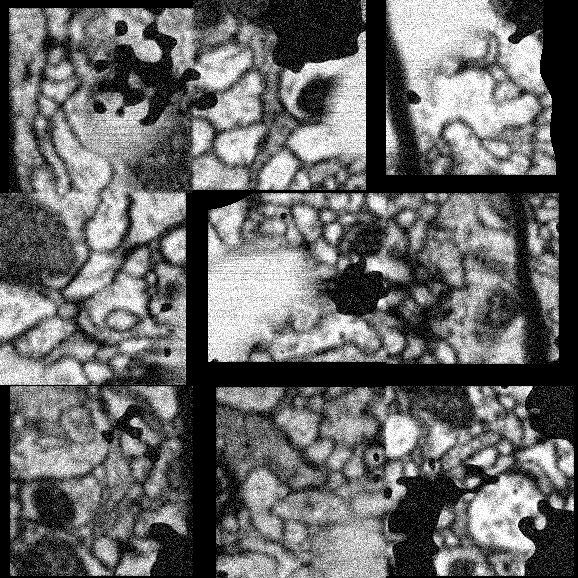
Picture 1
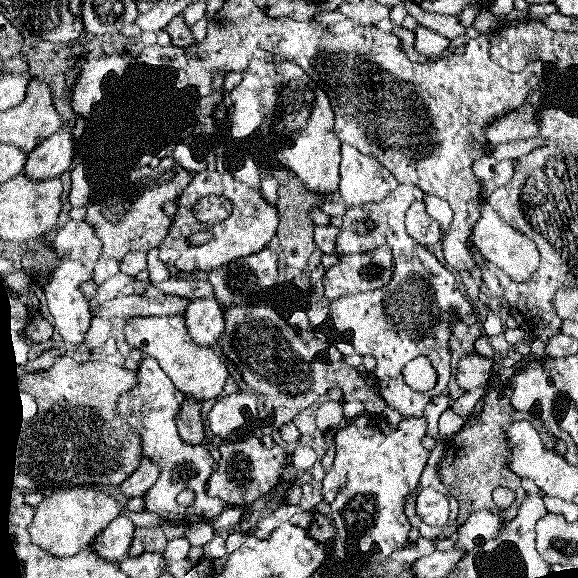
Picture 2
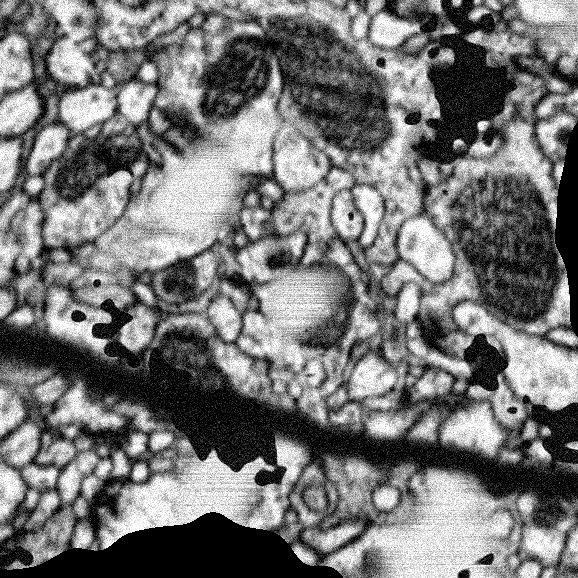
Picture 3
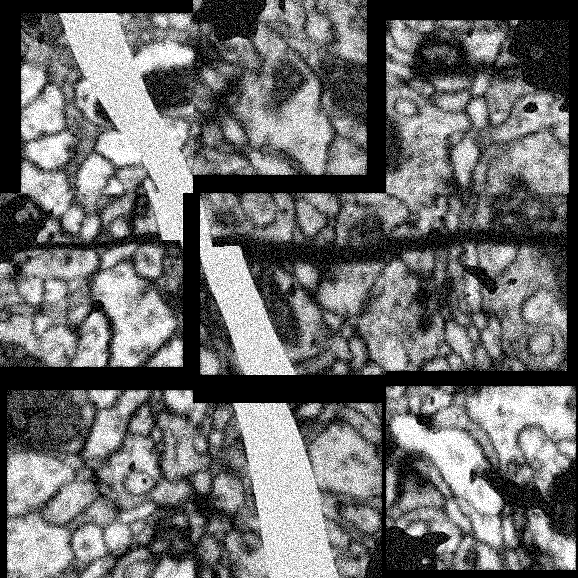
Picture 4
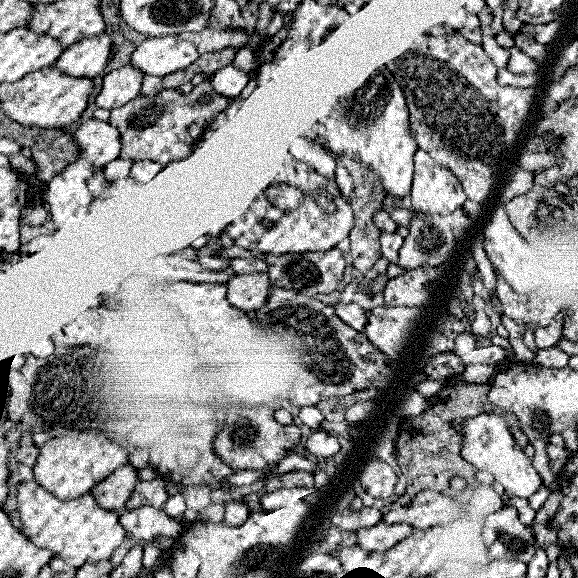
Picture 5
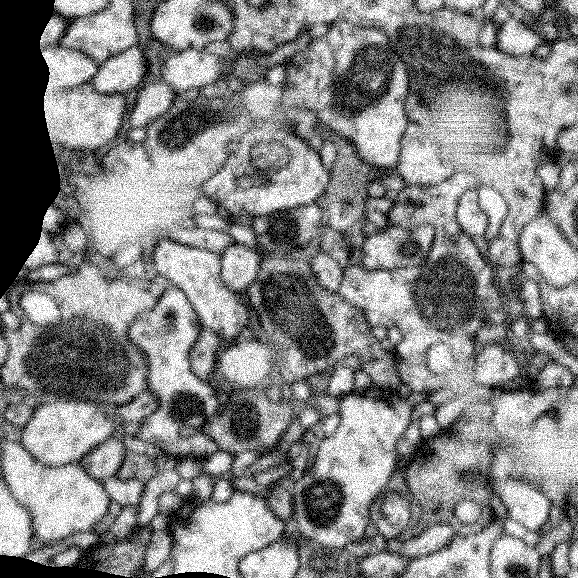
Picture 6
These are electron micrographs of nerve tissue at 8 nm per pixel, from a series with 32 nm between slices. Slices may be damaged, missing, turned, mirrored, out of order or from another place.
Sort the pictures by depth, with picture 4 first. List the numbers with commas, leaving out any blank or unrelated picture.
4, 1, 5, 2, 6, 3

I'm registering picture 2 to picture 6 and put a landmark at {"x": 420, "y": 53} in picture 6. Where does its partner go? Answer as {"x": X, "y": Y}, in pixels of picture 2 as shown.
{"x": 338, "y": 78}

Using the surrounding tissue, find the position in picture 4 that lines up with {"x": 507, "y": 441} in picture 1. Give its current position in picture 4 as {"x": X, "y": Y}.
{"x": 340, "y": 363}

